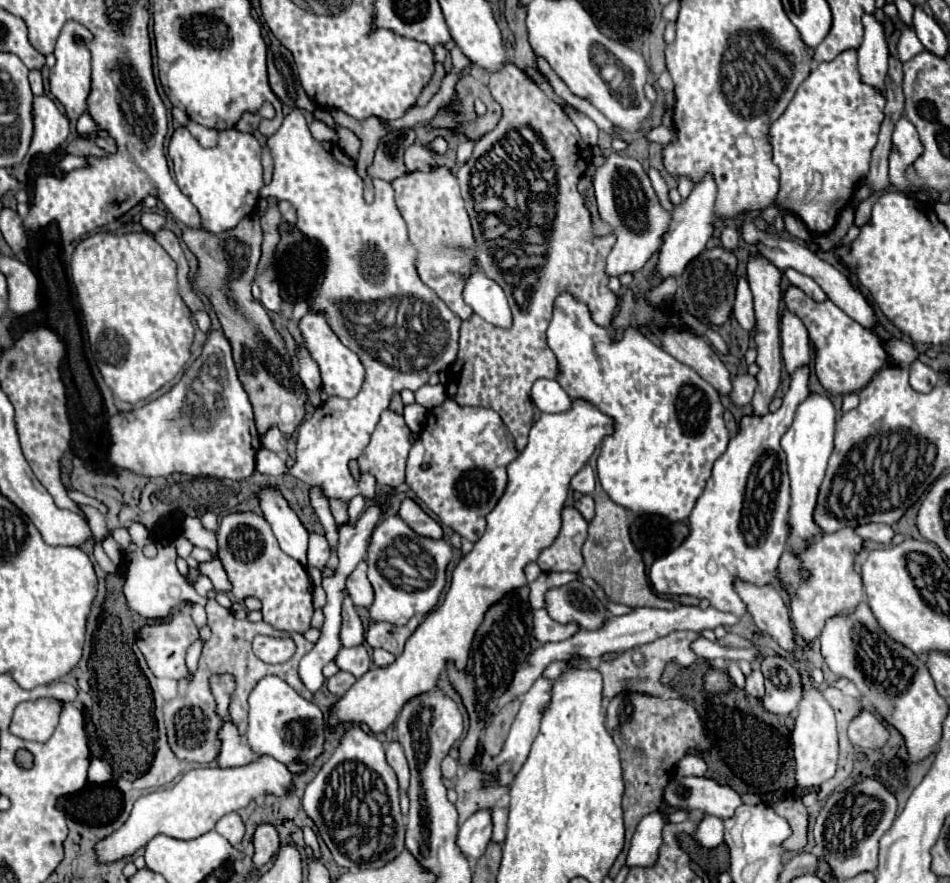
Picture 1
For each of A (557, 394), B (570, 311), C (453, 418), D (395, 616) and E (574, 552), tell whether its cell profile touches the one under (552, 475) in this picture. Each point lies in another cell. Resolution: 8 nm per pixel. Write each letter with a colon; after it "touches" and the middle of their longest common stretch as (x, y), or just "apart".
A: touches (558, 412)
B: touches (602, 412)
C: touches (500, 497)
D: touches (435, 607)
E: touches (556, 535)

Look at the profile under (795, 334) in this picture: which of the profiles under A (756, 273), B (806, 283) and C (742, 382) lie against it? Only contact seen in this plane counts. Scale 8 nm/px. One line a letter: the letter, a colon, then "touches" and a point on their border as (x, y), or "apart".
A: touches (780, 342)
B: apart
C: apart

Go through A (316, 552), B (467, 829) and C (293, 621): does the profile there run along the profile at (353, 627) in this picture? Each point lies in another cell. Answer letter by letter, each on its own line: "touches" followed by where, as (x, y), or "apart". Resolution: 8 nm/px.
A: apart
B: apart
C: apart

